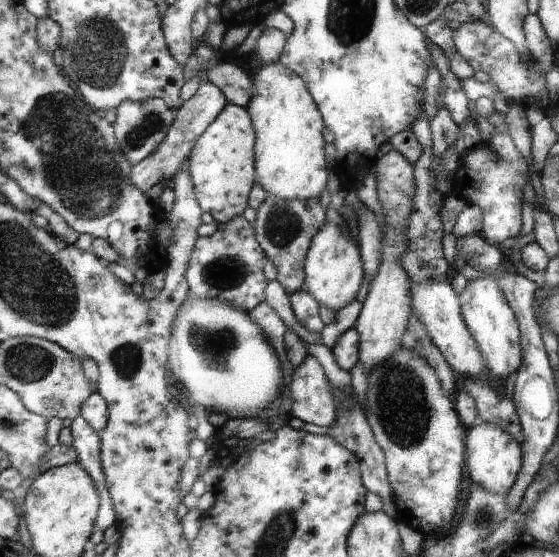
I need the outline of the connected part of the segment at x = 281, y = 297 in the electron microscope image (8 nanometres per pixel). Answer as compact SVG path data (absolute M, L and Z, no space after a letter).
M277 280L267 281L264 301L266 301L266 304L270 306L273 311L276 311L280 315L280 318L284 321L287 328L292 329L306 343L325 344L321 332L310 332L295 317L289 301L289 294Z

